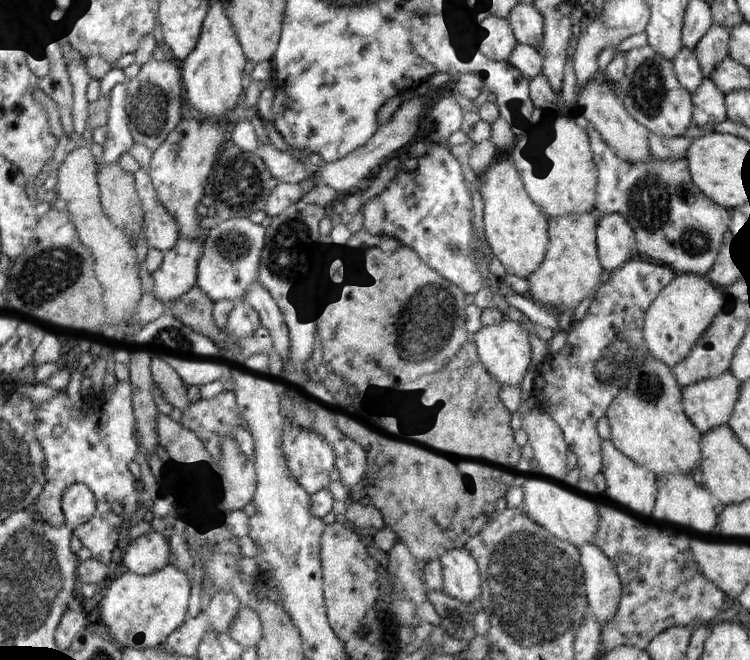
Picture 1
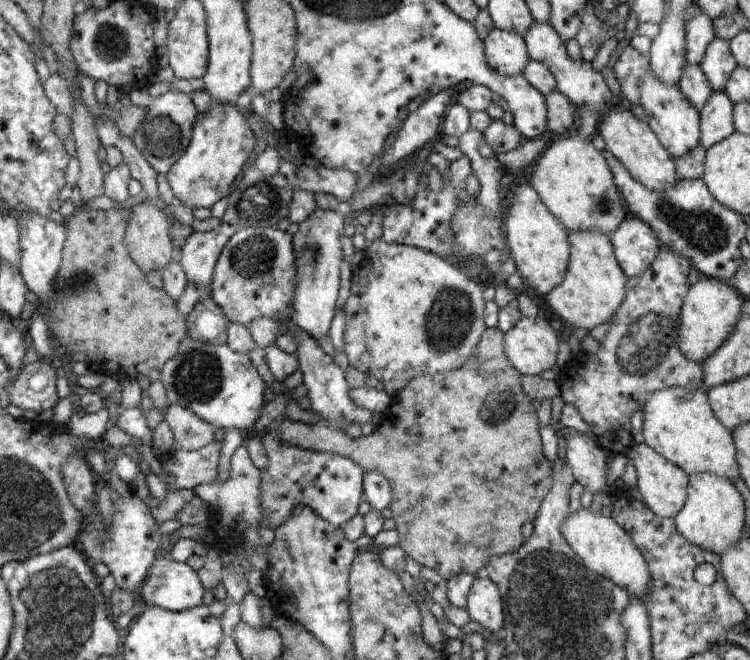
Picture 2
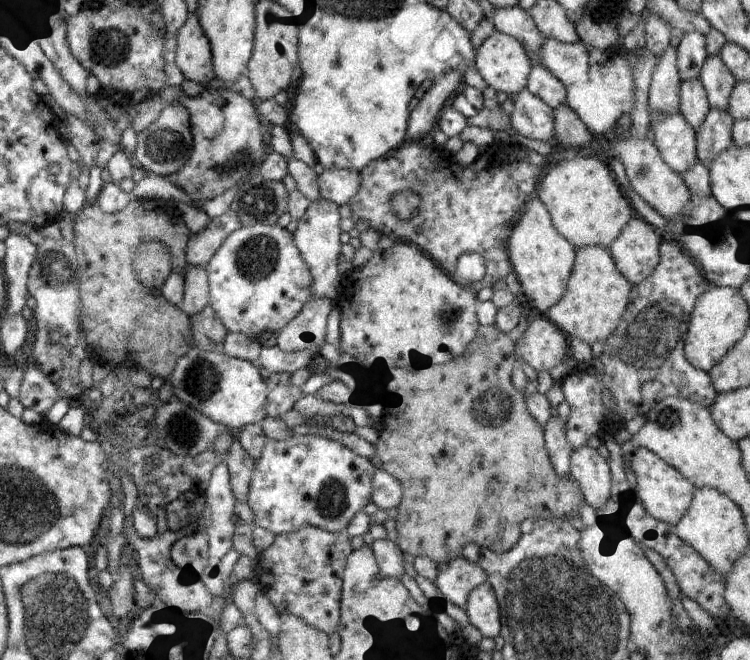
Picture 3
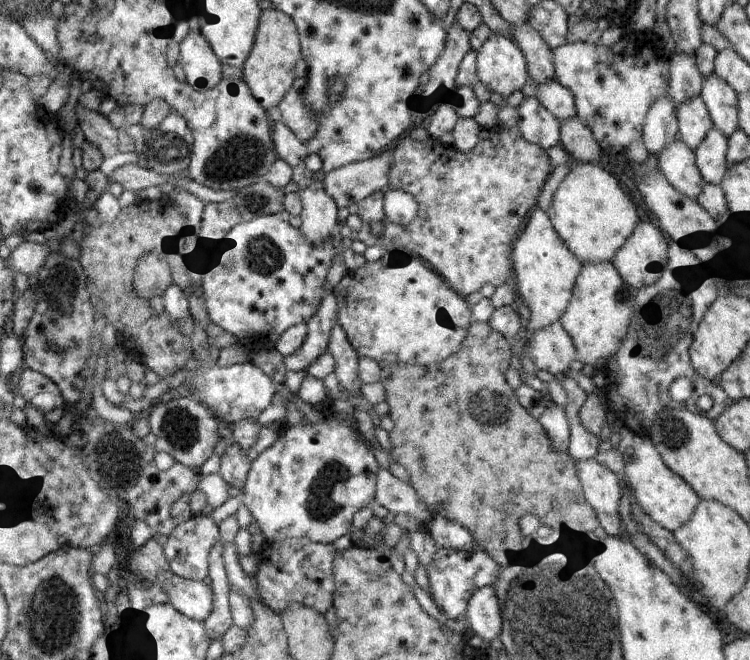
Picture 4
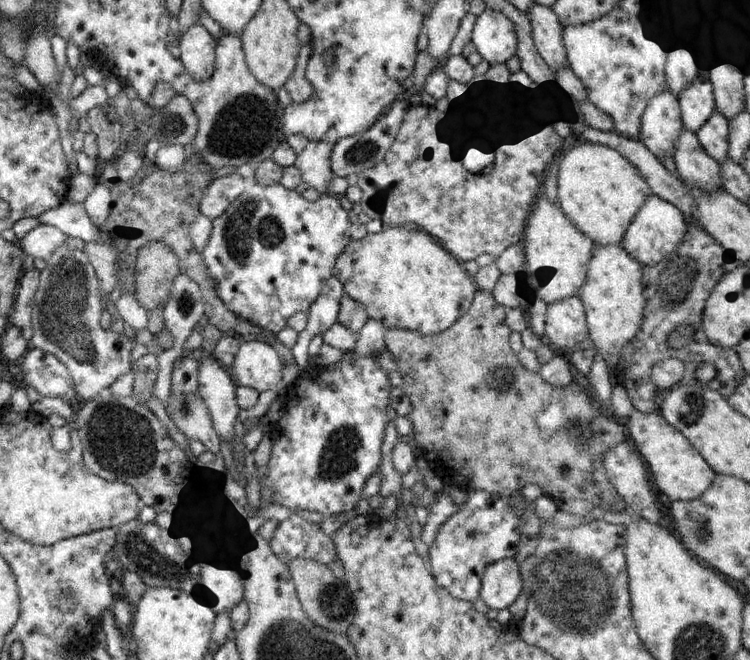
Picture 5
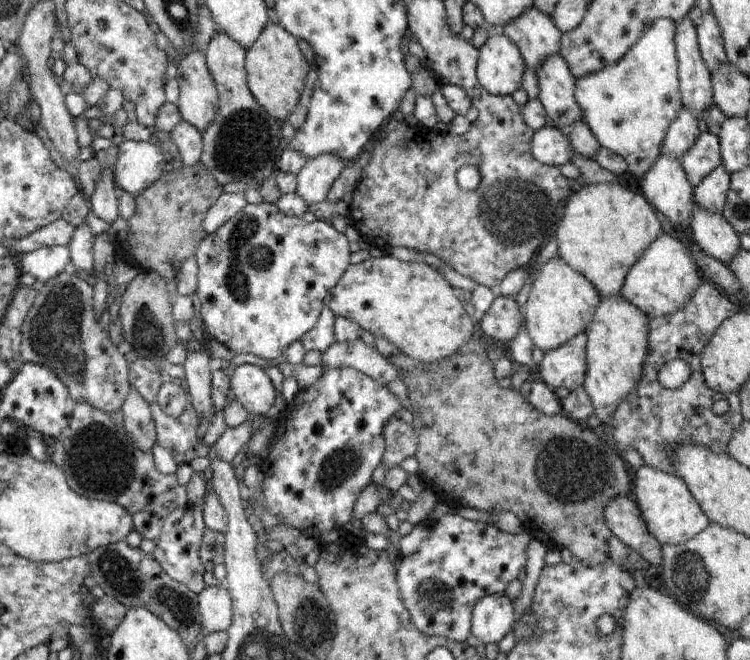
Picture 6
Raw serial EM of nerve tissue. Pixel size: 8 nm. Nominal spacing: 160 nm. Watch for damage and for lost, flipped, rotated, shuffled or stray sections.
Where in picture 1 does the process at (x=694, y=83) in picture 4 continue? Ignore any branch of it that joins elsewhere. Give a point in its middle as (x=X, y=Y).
(x=697, y=21)

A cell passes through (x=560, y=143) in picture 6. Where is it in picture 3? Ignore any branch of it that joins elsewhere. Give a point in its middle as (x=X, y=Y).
(x=530, y=116)

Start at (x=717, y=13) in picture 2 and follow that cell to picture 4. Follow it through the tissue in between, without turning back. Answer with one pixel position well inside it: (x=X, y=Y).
(x=734, y=25)

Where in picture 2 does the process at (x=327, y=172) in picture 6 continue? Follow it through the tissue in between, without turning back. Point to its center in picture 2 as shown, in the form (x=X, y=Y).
(x=317, y=243)

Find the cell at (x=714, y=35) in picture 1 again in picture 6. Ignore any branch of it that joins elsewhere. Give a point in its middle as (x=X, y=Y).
(x=734, y=136)

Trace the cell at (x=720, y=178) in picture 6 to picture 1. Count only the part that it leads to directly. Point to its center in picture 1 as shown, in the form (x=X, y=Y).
(x=709, y=105)

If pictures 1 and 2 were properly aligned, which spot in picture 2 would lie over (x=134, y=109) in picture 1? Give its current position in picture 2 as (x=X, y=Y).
(x=147, y=124)

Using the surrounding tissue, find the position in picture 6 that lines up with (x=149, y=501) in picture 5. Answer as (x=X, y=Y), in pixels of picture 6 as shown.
(x=137, y=522)

